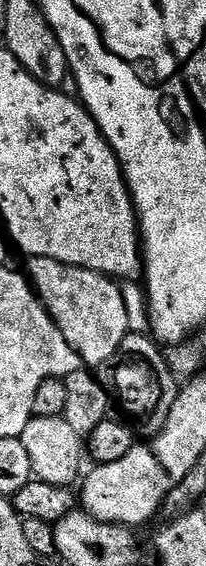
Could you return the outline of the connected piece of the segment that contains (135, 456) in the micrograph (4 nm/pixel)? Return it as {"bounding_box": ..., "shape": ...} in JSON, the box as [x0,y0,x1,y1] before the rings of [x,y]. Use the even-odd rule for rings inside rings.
{"bounding_box":[82,443,174,529],"shape":[[[137,443],[120,461],[93,468],[83,485],[82,510],[101,523],[137,529],[164,508],[174,485],[157,485],[157,465],[143,465],[143,446]]]}

